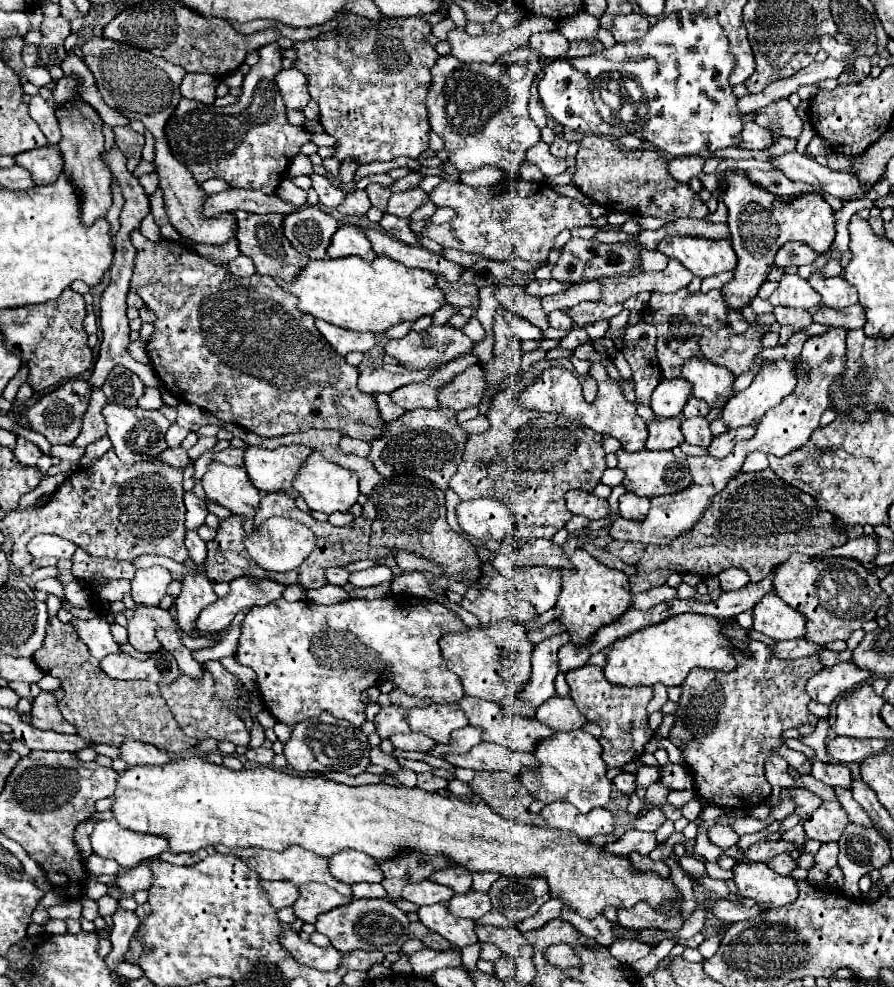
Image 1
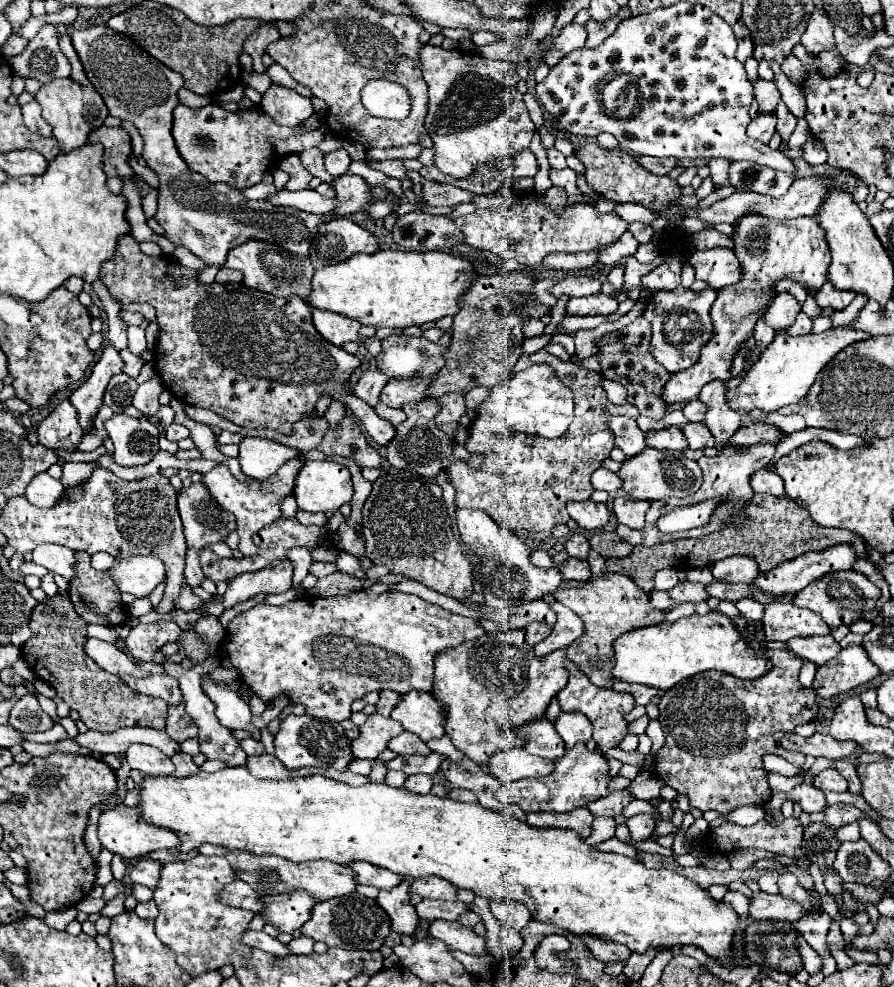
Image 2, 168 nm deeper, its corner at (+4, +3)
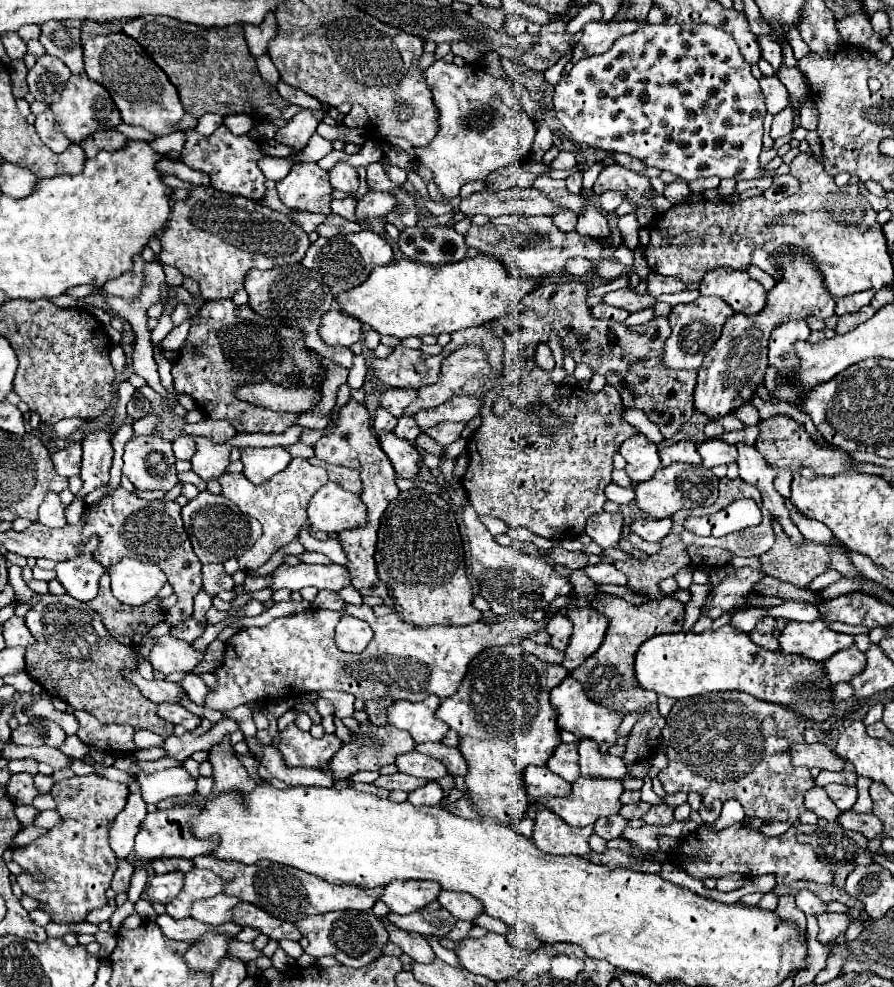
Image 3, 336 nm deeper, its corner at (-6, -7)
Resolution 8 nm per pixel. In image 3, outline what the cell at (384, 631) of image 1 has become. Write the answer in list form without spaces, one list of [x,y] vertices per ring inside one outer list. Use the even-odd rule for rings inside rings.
[[[346,605],[344,611],[308,609],[296,615],[278,617],[266,627],[244,627],[226,641],[224,663],[214,669],[216,685],[208,689],[204,705],[212,711],[228,713],[238,705],[262,699],[336,689],[368,701],[378,697],[424,701],[428,695],[446,699],[460,687],[470,661],[488,647],[520,645],[526,637],[544,627],[528,617],[500,623],[472,623],[464,627],[436,625],[410,627],[398,613],[376,617],[368,605]],[[342,615],[368,619],[374,639],[358,653],[342,653],[334,643],[334,629]]]

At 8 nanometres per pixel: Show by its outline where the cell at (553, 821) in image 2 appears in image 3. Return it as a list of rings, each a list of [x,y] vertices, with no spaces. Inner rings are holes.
[[[540,807],[536,811],[532,839],[544,853],[584,857],[590,851],[588,837],[592,833],[592,827],[570,827],[568,823],[562,823],[562,819],[558,819],[558,815],[554,815],[552,811]]]

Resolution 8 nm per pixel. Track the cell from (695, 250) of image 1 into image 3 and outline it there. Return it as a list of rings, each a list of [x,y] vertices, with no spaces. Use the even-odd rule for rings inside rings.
[[[718,267],[708,271],[700,281],[700,295],[714,295],[726,301],[736,313],[754,315],[766,305],[764,287],[748,273],[732,267]]]

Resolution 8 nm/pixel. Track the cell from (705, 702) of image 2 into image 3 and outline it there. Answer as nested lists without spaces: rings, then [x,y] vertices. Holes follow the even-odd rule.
[[[724,691],[710,693],[698,697],[678,699],[666,717],[666,725],[662,731],[662,739],[666,743],[668,767],[658,773],[666,793],[698,793],[702,795],[700,817],[706,825],[714,823],[720,817],[722,803],[728,799],[736,799],[742,803],[746,817],[758,817],[764,823],[770,821],[790,821],[794,823],[804,807],[804,793],[814,787],[814,779],[808,769],[792,767],[790,763],[790,745],[796,741],[804,741],[802,733],[806,727],[812,727],[810,721],[798,719],[794,711],[782,705],[766,703],[754,699],[752,695],[740,691]]]

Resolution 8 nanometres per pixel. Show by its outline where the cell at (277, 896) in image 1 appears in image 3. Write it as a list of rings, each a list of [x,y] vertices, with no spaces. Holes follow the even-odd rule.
[[[214,895],[210,899],[200,899],[190,907],[190,917],[202,923],[210,925],[220,925],[232,919],[232,907],[240,903],[238,897],[232,895]]]

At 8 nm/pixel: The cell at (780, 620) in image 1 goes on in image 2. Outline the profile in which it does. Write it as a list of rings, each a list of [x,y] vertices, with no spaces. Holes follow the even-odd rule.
[[[782,601],[766,605],[762,627],[768,641],[782,641],[782,643],[786,643],[792,637],[830,633],[830,627],[824,625],[820,615],[812,613],[810,609],[800,609],[792,603],[782,603]]]

